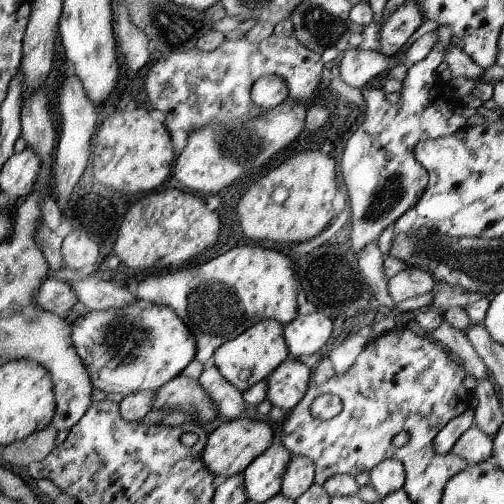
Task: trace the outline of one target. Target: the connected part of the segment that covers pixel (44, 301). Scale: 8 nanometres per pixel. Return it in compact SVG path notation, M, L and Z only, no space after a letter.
M49 276L40 284L38 292L34 294L34 302L40 308L44 308L52 314L58 314L60 318L65 318L68 310L71 310L79 301L69 282L61 282L57 278Z

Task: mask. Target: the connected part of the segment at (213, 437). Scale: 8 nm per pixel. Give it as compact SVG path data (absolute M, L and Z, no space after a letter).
M245 415L224 423L218 422L208 435L208 442L204 446L202 462L206 464L206 468L215 476L228 478L232 475L243 474L244 470L260 454L272 446L272 443L275 441L273 433L266 418L250 419Z

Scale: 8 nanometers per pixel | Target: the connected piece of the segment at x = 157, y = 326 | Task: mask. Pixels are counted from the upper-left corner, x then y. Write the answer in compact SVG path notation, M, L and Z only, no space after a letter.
M136 299L136 302L124 308L90 311L76 318L70 325L72 344L88 371L92 386L107 394L120 392L126 396L142 390L157 391L182 373L196 356L196 340L188 326L178 318L178 314L168 308Z

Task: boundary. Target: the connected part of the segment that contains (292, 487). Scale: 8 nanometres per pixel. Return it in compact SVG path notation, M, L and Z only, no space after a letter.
M291 455L290 464L284 472L281 493L292 500L300 498L315 482L316 466L305 456Z

